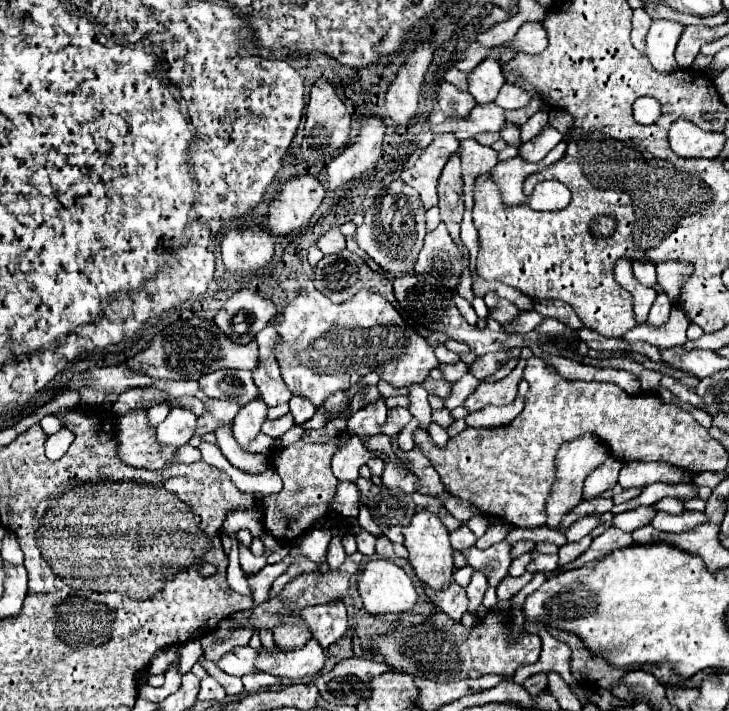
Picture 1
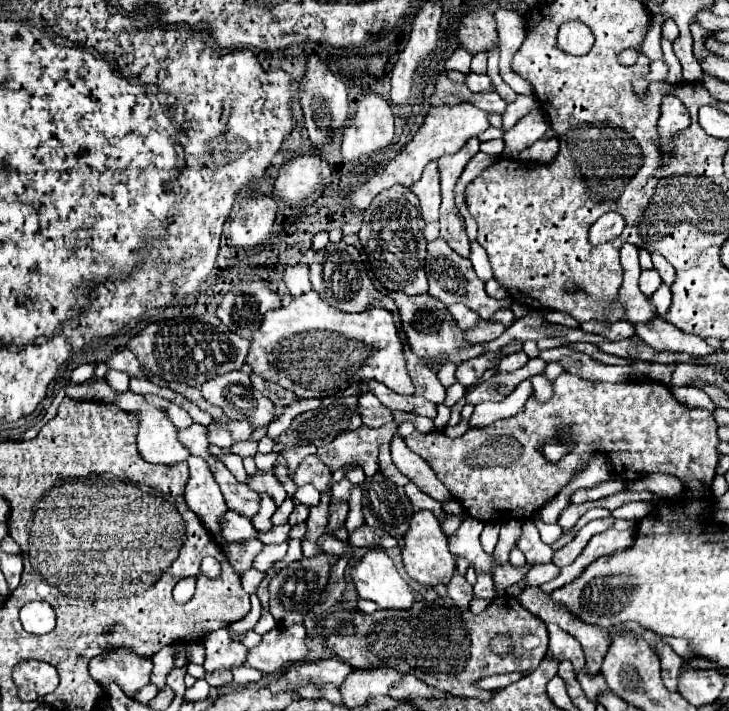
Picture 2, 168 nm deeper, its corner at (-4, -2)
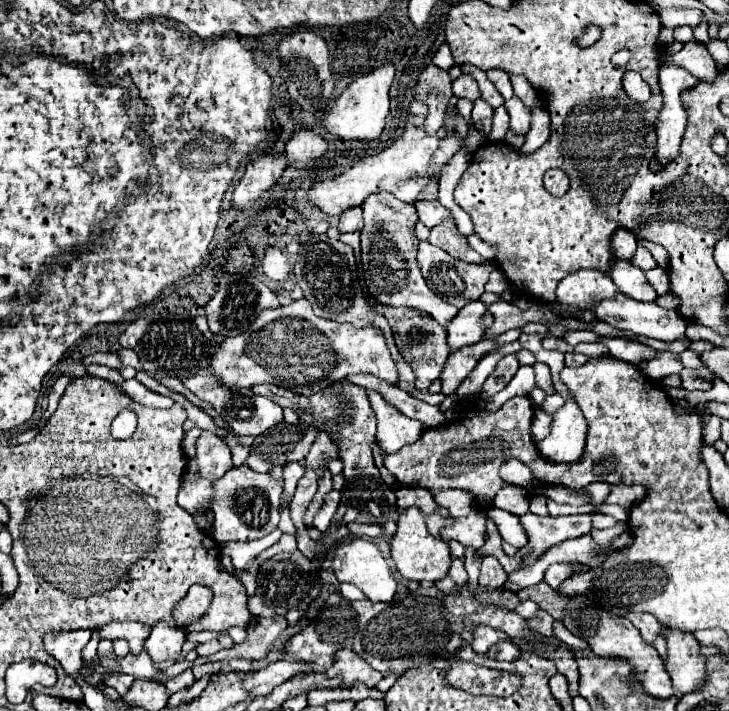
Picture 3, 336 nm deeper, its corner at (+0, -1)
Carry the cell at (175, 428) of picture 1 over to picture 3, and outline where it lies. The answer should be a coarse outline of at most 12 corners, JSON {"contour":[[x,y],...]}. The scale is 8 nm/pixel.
{"contour":[[209,431],[199,437],[195,459],[209,481],[231,469],[227,443]]}

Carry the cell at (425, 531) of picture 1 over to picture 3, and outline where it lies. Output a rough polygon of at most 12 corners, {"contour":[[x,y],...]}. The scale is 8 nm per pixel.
{"contour":[[409,507],[391,537],[391,557],[405,579],[439,581],[449,545]]}

